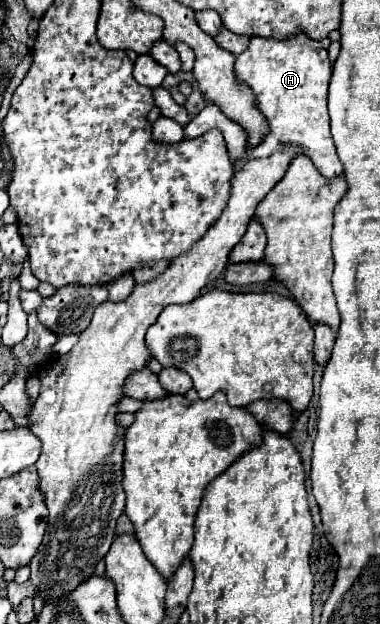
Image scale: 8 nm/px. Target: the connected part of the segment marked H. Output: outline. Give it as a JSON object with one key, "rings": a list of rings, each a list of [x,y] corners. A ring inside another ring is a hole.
{"rings":[[[296,34],[294,38],[286,40],[274,40],[274,38],[260,38],[254,36],[250,38],[248,48],[236,58],[236,74],[238,80],[248,84],[252,92],[256,94],[256,102],[260,112],[268,118],[270,122],[270,134],[264,138],[264,142],[254,148],[250,154],[252,160],[246,162],[246,166],[232,176],[232,194],[226,204],[226,210],[210,226],[210,232],[202,240],[198,240],[188,252],[182,252],[178,258],[174,258],[168,266],[168,270],[158,276],[156,280],[148,284],[136,284],[132,294],[124,302],[110,302],[106,300],[102,306],[94,310],[90,326],[80,334],[78,344],[66,354],[60,356],[54,364],[50,364],[42,374],[40,374],[40,396],[36,398],[32,410],[28,412],[28,428],[38,436],[42,442],[42,454],[36,462],[38,476],[40,476],[40,490],[44,494],[44,502],[50,510],[48,516],[48,528],[46,536],[34,554],[30,562],[30,584],[36,586],[40,598],[46,600],[60,600],[68,592],[76,590],[80,582],[90,578],[94,574],[96,564],[106,556],[112,540],[114,540],[114,526],[118,516],[124,510],[124,490],[122,490],[122,438],[124,438],[124,428],[116,426],[114,416],[116,416],[116,402],[124,396],[122,394],[122,384],[126,376],[132,370],[144,368],[150,352],[144,344],[144,334],[150,324],[156,322],[158,314],[162,312],[164,306],[168,304],[186,304],[194,300],[200,290],[218,278],[218,274],[224,270],[228,262],[230,250],[238,244],[238,240],[244,236],[246,226],[250,218],[254,216],[254,208],[258,200],[262,200],[272,186],[284,176],[286,164],[296,154],[306,154],[318,172],[326,178],[334,178],[342,174],[342,162],[338,160],[332,136],[330,136],[330,126],[328,126],[328,108],[326,108],[326,94],[328,94],[328,82],[332,76],[332,64],[328,60],[328,52],[322,48],[318,40],[310,40],[306,34]]]}

